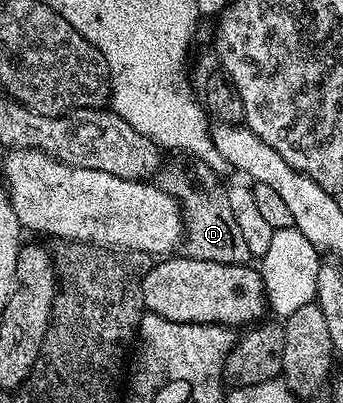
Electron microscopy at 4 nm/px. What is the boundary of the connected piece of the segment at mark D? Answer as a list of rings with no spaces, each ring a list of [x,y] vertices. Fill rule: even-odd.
[[[187,163],[162,174],[161,187],[169,196],[177,198],[183,211],[185,222],[185,253],[188,257],[216,261],[226,265],[246,265],[252,260],[249,247],[245,247],[245,239],[237,227],[237,219],[233,219],[233,207],[229,207],[228,186],[222,185],[220,174],[214,173],[209,166],[202,163]]]

